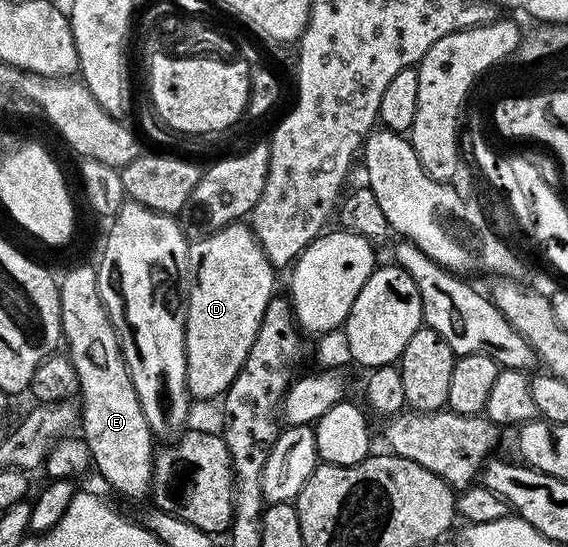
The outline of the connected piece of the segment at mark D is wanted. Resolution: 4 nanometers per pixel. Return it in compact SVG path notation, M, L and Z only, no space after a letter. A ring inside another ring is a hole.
M246 223L227 224L208 236L200 236L187 249L189 283L185 289L187 317L185 346L187 347L187 390L196 401L222 397L237 378L261 326L265 306L276 295L276 269L271 267L259 239Z

